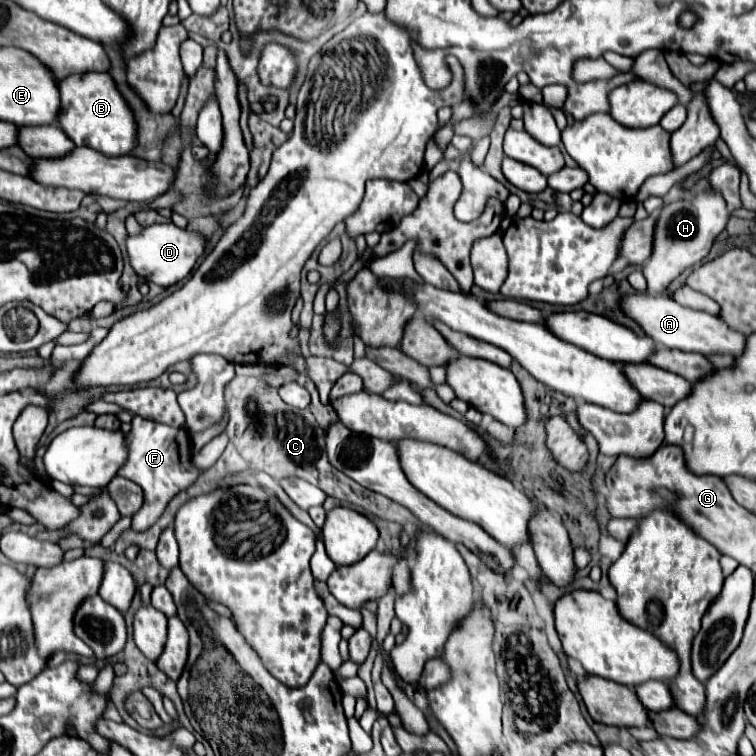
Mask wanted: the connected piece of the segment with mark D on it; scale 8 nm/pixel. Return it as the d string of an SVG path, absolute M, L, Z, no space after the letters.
M173 222L169 224L153 224L145 228L141 234L127 236L125 248L127 248L127 258L135 274L145 278L147 282L159 284L159 286L173 286L179 280L183 280L195 266L197 258L205 250L205 240L197 232L181 230Z

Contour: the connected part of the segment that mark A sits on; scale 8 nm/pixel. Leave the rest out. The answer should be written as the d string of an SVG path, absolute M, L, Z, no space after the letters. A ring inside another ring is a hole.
M633 294L633 296L625 296L621 306L625 314L631 316L635 322L639 322L641 328L647 332L647 336L651 336L659 346L677 348L685 352L699 352L703 356L731 354L733 358L739 358L745 350L745 340L747 340L745 334L727 326L723 320L719 320L719 316L711 316L707 312L681 306L671 298Z

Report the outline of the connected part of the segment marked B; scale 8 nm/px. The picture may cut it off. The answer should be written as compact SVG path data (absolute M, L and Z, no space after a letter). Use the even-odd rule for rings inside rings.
M87 72L87 76L67 76L59 82L61 114L59 126L75 140L75 146L89 146L107 156L129 154L139 144L139 128L133 110L107 72Z

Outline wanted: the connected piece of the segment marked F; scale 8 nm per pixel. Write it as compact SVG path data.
M133 416L131 430L125 434L125 444L129 446L129 456L125 464L119 468L119 476L133 480L143 490L143 506L133 516L133 530L147 530L157 522L167 502L187 486L191 486L199 478L199 468L193 464L191 456L191 440L185 428L173 428L161 422L145 420L141 416Z

